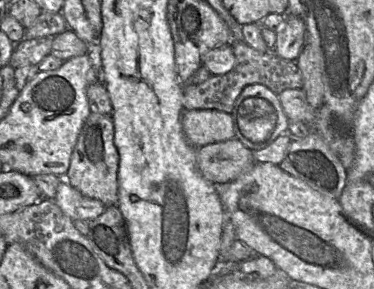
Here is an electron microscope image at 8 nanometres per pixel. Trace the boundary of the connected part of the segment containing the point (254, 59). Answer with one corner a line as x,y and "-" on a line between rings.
244,40
233,41
235,65
231,71
223,75
212,75
200,84
183,85
183,107
185,110
214,109
231,113
235,100
247,85
262,84
276,95
286,89
300,89
303,78
295,61
285,60
273,52
258,52

